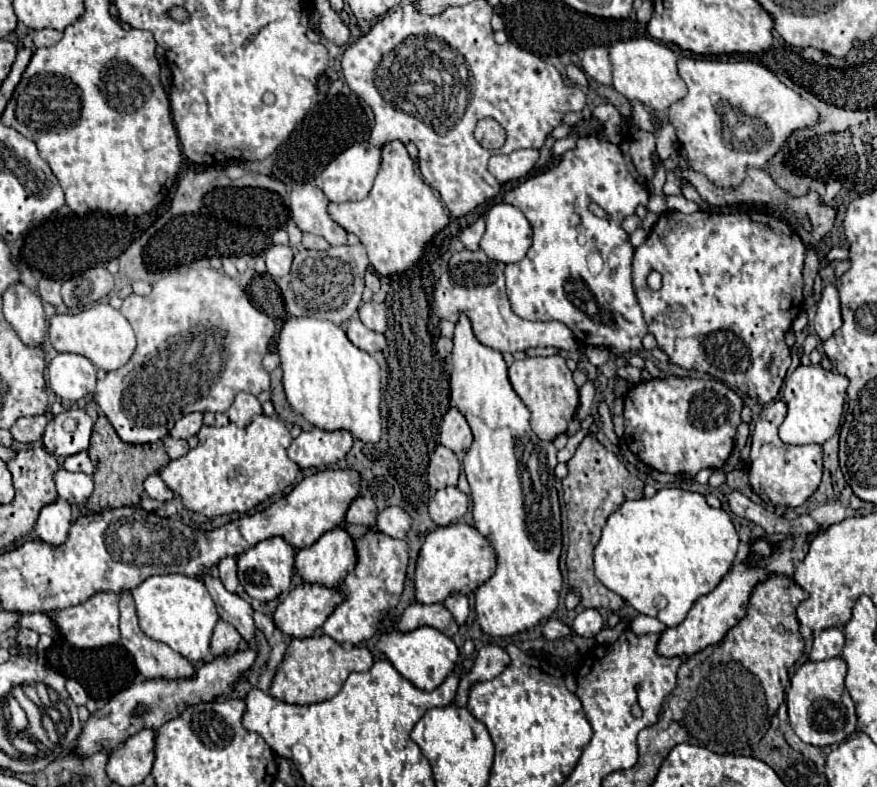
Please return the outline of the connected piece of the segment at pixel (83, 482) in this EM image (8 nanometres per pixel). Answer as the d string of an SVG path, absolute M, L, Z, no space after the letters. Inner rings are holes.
M58 469L58 473L54 475L56 487L58 487L58 495L60 499L64 499L70 505L82 505L88 501L88 497L92 495L92 475L86 473L68 473L66 469Z

